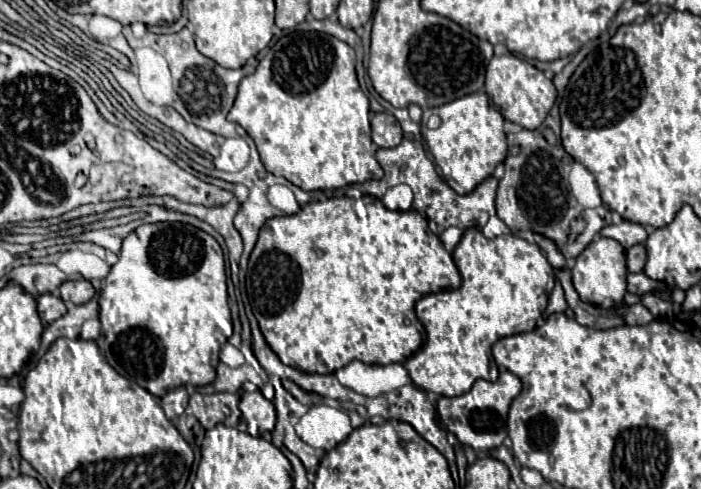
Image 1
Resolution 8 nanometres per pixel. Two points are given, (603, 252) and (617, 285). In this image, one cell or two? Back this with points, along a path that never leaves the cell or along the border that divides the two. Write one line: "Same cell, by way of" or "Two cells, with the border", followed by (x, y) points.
Same cell, by way of (610, 269)

